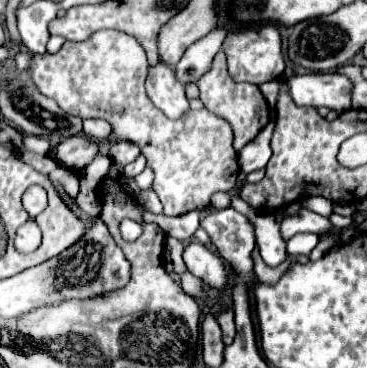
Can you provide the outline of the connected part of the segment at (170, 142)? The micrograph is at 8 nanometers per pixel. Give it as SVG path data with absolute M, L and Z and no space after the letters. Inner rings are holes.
M99 30L91 38L83 42L67 42L57 54L31 54L31 64L25 70L35 88L47 96L53 98L67 114L79 116L79 118L101 118L107 120L113 128L113 136L117 140L133 142L141 148L143 156L147 158L147 166L155 172L153 190L157 192L163 212L167 216L181 216L185 212L197 210L197 208L209 208L209 198L219 190L233 190L237 184L239 164L237 164L237 152L233 150L233 132L227 120L221 116L215 116L213 112L207 112L207 108L201 110L189 110L183 120L171 120L159 112L159 108L153 106L153 102L147 98L143 88L143 78L147 72L147 64L143 64L143 58L139 52L143 46L129 34L123 34L119 30ZM117 78L133 78L139 82L117 82Z

